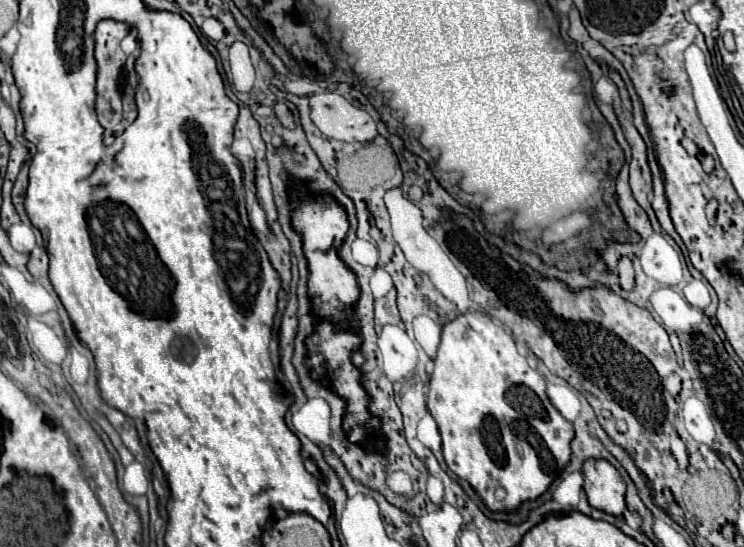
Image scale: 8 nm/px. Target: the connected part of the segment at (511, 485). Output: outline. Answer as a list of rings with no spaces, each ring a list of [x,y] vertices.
[[[469,309],[465,315],[443,325],[441,345],[429,383],[427,409],[439,425],[447,467],[459,479],[467,481],[491,511],[515,513],[523,501],[539,499],[571,459],[575,431],[551,405],[543,375],[531,369],[527,359],[519,355],[513,337],[481,311]]]

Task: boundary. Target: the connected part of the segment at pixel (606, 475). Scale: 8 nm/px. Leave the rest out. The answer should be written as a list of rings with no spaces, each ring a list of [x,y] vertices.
[[[587,461],[583,467],[585,493],[591,507],[621,517],[625,511],[625,481],[607,461]]]

